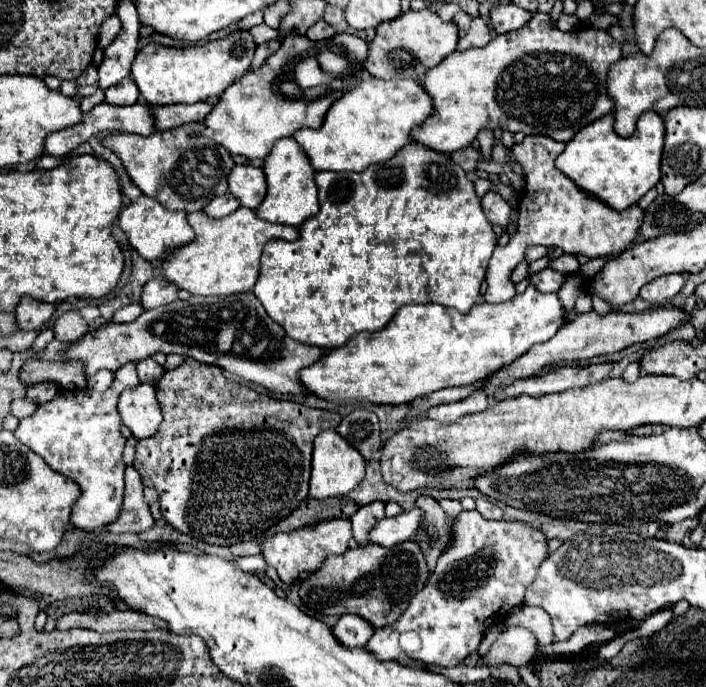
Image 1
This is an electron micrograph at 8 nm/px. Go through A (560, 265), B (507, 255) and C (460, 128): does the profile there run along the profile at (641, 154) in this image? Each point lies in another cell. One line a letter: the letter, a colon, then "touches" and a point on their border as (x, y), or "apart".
A: apart
B: touches (582, 188)
C: touches (588, 124)

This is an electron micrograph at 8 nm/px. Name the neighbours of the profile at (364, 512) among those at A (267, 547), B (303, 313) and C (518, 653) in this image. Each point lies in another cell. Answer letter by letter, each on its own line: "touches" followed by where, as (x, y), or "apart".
A: touches (351, 527)
B: apart
C: apart

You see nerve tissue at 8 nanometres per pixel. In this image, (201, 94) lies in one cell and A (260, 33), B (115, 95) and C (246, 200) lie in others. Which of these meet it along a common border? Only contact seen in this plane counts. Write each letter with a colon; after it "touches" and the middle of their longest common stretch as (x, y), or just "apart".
A: touches (252, 37)
B: touches (136, 85)
C: apart

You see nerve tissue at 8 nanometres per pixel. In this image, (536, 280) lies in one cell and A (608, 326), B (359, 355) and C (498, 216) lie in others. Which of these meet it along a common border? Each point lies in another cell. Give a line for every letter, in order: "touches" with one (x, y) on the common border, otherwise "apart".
A: apart
B: touches (539, 289)
C: apart

